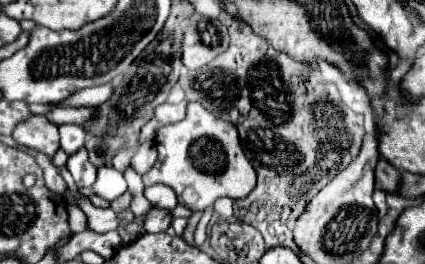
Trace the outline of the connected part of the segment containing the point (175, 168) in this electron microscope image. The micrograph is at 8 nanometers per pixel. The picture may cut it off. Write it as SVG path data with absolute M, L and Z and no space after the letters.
M198 101L188 103L188 111L182 121L166 125L156 133L158 163L150 173L146 173L146 183L160 181L170 185L178 195L178 203L192 211L204 211L220 197L244 199L256 187L256 171L244 155L238 137L234 123L212 115Z

